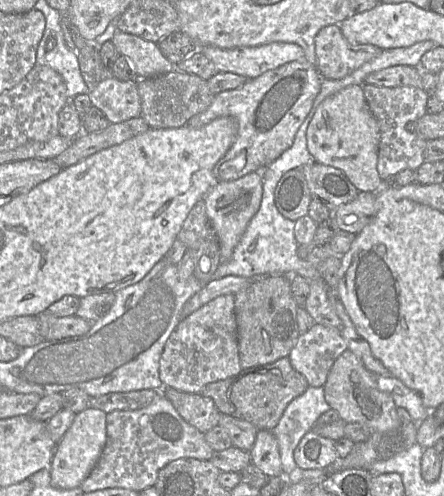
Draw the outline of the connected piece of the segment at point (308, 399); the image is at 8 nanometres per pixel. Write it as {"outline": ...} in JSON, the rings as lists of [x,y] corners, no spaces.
{"outline":[[[309,386],[302,395],[288,404],[272,430],[278,441],[284,476],[288,476],[297,467],[294,450],[302,437],[329,409],[331,407],[325,400],[323,387]]]}

